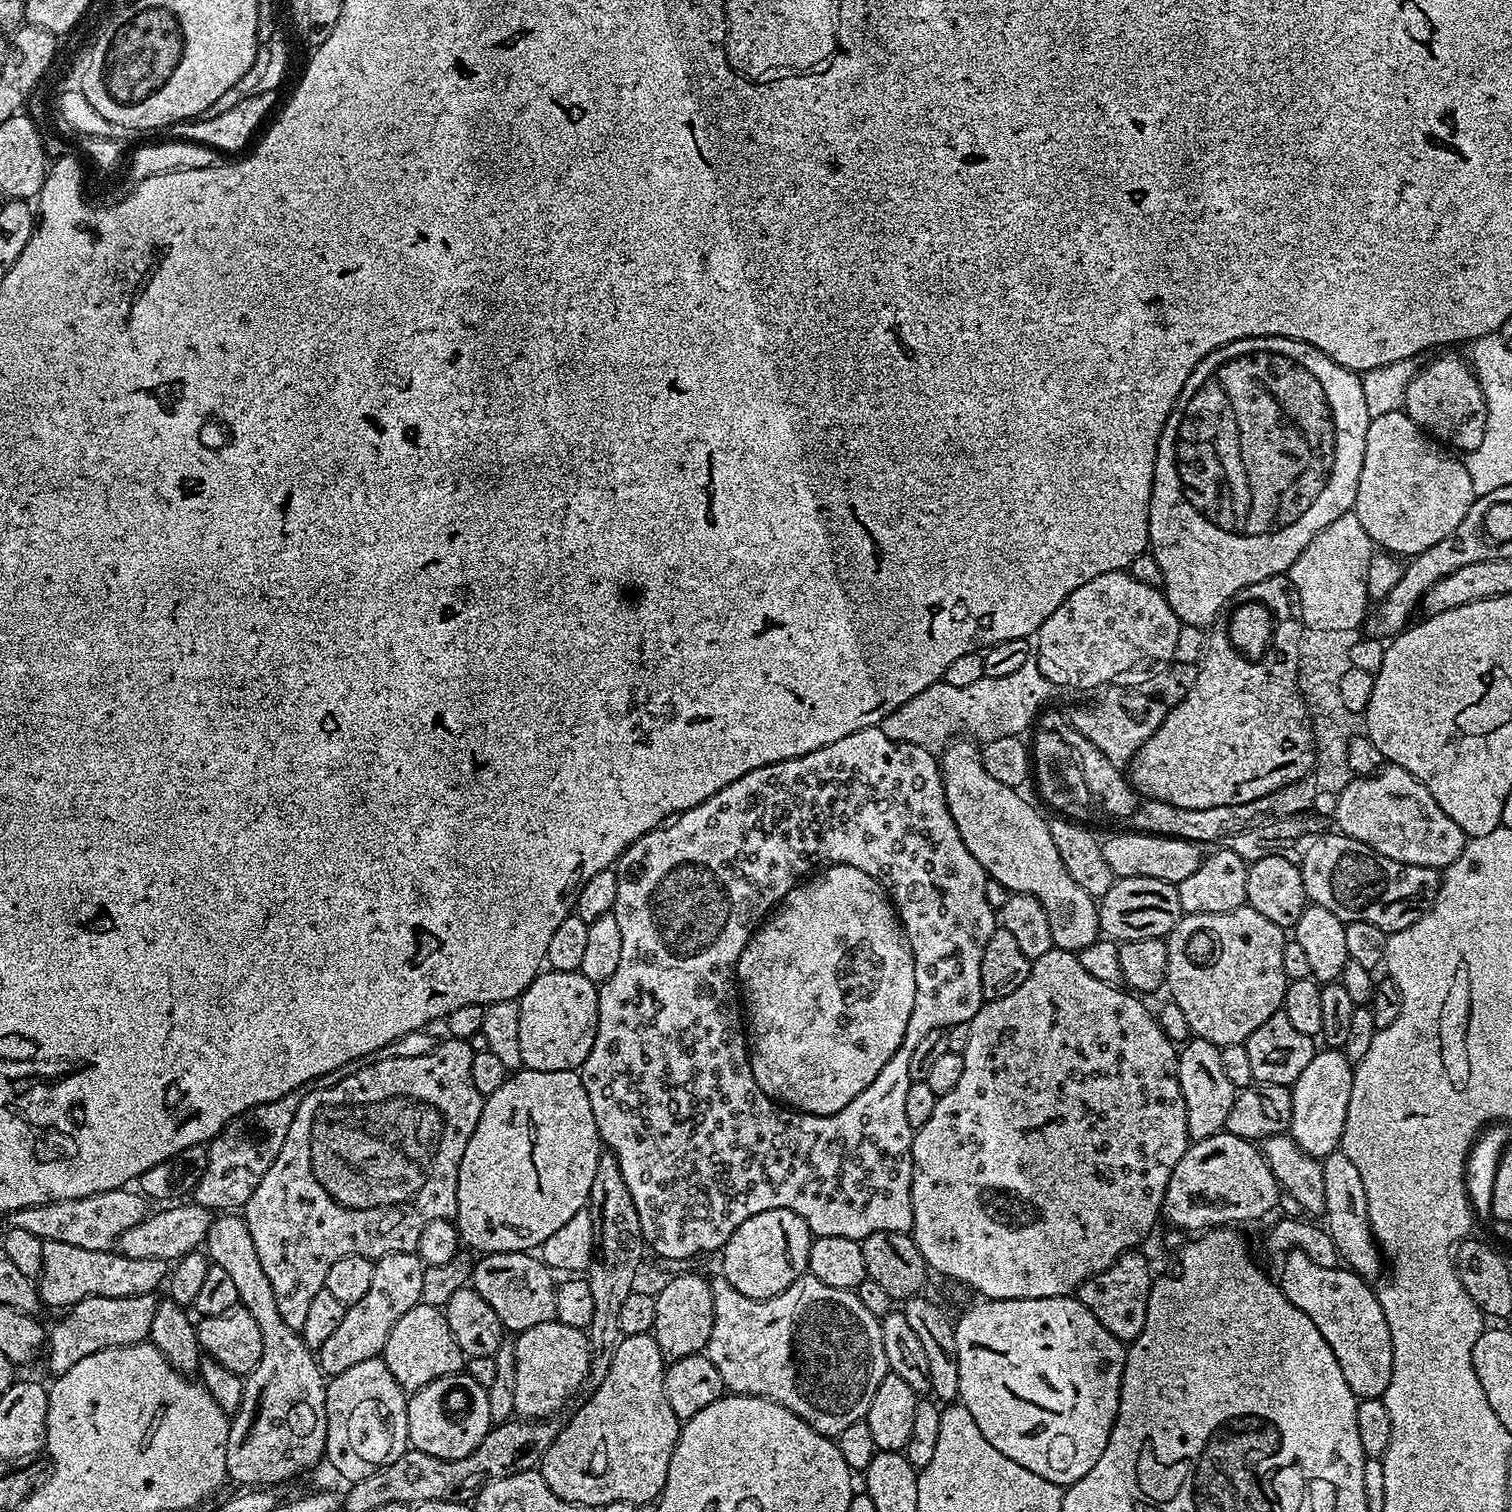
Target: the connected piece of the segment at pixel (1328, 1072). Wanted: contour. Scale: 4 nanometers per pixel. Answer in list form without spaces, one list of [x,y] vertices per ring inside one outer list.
[[[1338,1048],[1317,1050],[1306,1070],[1291,1084],[1292,1113],[1288,1132],[1292,1140],[1306,1154],[1317,1158],[1329,1156],[1340,1147],[1346,1126],[1346,1110],[1350,1106],[1350,1086],[1354,1071],[1353,1061]]]

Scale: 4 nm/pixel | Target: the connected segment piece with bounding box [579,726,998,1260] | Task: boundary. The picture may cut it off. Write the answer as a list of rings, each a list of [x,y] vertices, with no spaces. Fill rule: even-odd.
[[[878,726],[863,728],[810,754],[802,754],[798,758],[790,758],[777,764],[767,764],[758,770],[742,774],[742,778],[718,790],[718,794],[706,798],[706,802],[680,813],[679,816],[671,817],[659,828],[642,834],[642,838],[635,840],[620,855],[614,867],[618,878],[618,898],[614,915],[618,930],[622,930],[622,958],[618,962],[618,970],[614,970],[614,974],[605,984],[599,985],[598,1026],[594,1046],[579,1073],[586,1086],[586,1094],[590,1094],[590,1110],[594,1110],[594,1122],[598,1126],[601,1141],[606,1145],[607,1151],[615,1154],[622,1170],[622,1178],[626,1178],[626,1190],[630,1190],[630,1198],[634,1198],[634,1210],[638,1210],[638,1222],[645,1245],[668,1260],[688,1260],[699,1252],[719,1253],[730,1234],[734,1234],[734,1230],[738,1230],[738,1226],[742,1226],[746,1218],[754,1218],[754,1214],[762,1214],[766,1210],[790,1210],[798,1214],[806,1222],[813,1237],[841,1236],[861,1241],[875,1232],[911,1233],[914,1218],[914,1129],[910,1122],[906,1122],[906,1090],[910,1090],[913,1082],[910,1078],[910,1054],[914,1054],[914,1046],[918,1046],[918,1041],[924,1035],[930,1034],[930,1030],[947,1030],[956,1023],[973,1020],[978,1014],[981,1004],[985,1003],[982,994],[982,954],[986,950],[986,942],[990,942],[990,934],[994,934],[998,926],[997,913],[990,906],[990,902],[986,902],[986,882],[990,877],[978,862],[978,858],[974,858],[974,854],[966,850],[966,842],[962,842],[958,826],[954,818],[950,818],[944,780],[940,776],[939,759],[922,746],[903,744],[886,738],[886,734],[882,734]],[[834,864],[854,866],[854,870],[870,874],[870,878],[878,881],[888,893],[888,899],[892,901],[900,924],[908,935],[914,958],[916,989],[914,1010],[910,1010],[910,1022],[906,1022],[902,1046],[898,1046],[890,1062],[886,1062],[886,1066],[878,1070],[878,1078],[874,1078],[874,1082],[870,1082],[870,1086],[866,1086],[866,1090],[862,1090],[862,1094],[858,1094],[858,1098],[854,1098],[850,1106],[842,1106],[838,1114],[812,1116],[809,1112],[798,1112],[781,1106],[766,1095],[758,1082],[754,1082],[750,1044],[746,1039],[746,1020],[742,1015],[742,1000],[738,995],[736,963],[752,933],[784,899],[788,891],[809,874]]]

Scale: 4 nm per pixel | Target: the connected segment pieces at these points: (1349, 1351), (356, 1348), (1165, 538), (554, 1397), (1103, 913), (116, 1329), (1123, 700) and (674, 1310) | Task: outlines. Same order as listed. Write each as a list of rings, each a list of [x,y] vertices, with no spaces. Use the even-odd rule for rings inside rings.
[[[1297,1248],[1291,1249],[1283,1260],[1284,1265],[1280,1268],[1280,1276],[1278,1275],[1280,1289],[1286,1294],[1286,1298],[1290,1298],[1290,1302],[1294,1302],[1294,1306],[1298,1306],[1298,1310],[1302,1310],[1302,1314],[1306,1314],[1306,1318],[1310,1318],[1310,1322],[1314,1322],[1314,1326],[1318,1326],[1330,1350],[1334,1350],[1334,1358],[1338,1358],[1338,1366],[1342,1366],[1346,1386],[1350,1386],[1350,1390],[1360,1400],[1381,1399],[1386,1386],[1390,1386],[1394,1350],[1390,1338],[1390,1326],[1386,1326],[1386,1314],[1382,1314],[1382,1306],[1376,1297],[1376,1288],[1347,1267],[1318,1266],[1318,1262],[1306,1258],[1306,1254]]]
[[[399,1252],[386,1254],[375,1261],[370,1290],[366,1290],[362,1302],[354,1302],[345,1307],[342,1322],[315,1353],[316,1362],[325,1377],[343,1374],[357,1362],[366,1362],[366,1358],[374,1358],[383,1353],[386,1338],[390,1338],[390,1330],[394,1330],[394,1322],[398,1322],[398,1318],[402,1318],[406,1310],[420,1303],[422,1274],[426,1264],[418,1257],[416,1252]]]
[[[1251,336],[1230,342],[1202,358],[1196,369],[1186,378],[1186,386],[1178,394],[1172,413],[1166,418],[1164,429],[1158,438],[1158,450],[1154,462],[1154,478],[1150,494],[1150,522],[1148,523],[1148,543],[1152,557],[1162,570],[1164,596],[1170,602],[1170,610],[1180,620],[1181,625],[1192,624],[1204,628],[1217,623],[1224,603],[1231,596],[1243,593],[1254,582],[1287,573],[1288,567],[1310,546],[1314,534],[1326,530],[1334,518],[1353,511],[1358,494],[1358,478],[1362,474],[1362,458],[1366,454],[1366,430],[1369,414],[1366,397],[1362,395],[1362,382],[1357,373],[1338,366],[1322,350],[1294,338],[1281,336]]]
[[[555,1319],[530,1326],[530,1330],[515,1337],[514,1343],[518,1374],[518,1383],[514,1386],[515,1415],[525,1420],[551,1417],[576,1391],[581,1391],[587,1378],[591,1360],[587,1335]]]
[[[1120,878],[1106,890],[1106,894],[1099,897],[1098,911],[1100,914],[1101,933],[1109,940],[1123,942],[1138,938],[1164,938],[1174,930],[1174,926],[1181,918],[1178,890],[1175,884],[1167,884],[1158,878]]]
[[[138,1294],[126,1298],[87,1296],[73,1304],[53,1328],[46,1332],[46,1357],[52,1374],[70,1370],[74,1362],[82,1362],[90,1354],[107,1348],[125,1348],[148,1340],[150,1322],[154,1322],[154,1310],[158,1300],[153,1294]]]
[[[1112,682],[1099,693],[1097,700],[1089,704],[1076,704],[1066,713],[1066,719],[1082,734],[1096,749],[1107,759],[1104,768],[1114,764],[1117,766],[1127,765],[1136,755],[1148,739],[1162,726],[1166,718],[1169,705],[1161,700],[1150,698],[1139,687],[1123,688],[1120,682]],[[1101,695],[1101,696],[1100,696]]]
[[[684,1272],[673,1280],[664,1284],[661,1292],[655,1293],[656,1309],[654,1310],[654,1326],[652,1332],[656,1337],[658,1346],[662,1350],[665,1361],[681,1360],[687,1356],[701,1355],[707,1349],[710,1342],[710,1330],[714,1326],[714,1298],[712,1297],[712,1286],[707,1279],[695,1276],[692,1272]]]

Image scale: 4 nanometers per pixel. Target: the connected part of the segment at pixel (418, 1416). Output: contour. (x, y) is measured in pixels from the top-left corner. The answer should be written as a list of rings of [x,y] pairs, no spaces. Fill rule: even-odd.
[[[457,1374],[451,1378],[431,1380],[426,1386],[408,1396],[408,1442],[415,1451],[430,1454],[443,1460],[466,1458],[492,1431],[488,1390],[478,1386],[474,1378],[467,1374]],[[452,1395],[464,1399],[464,1412],[452,1416],[448,1409],[448,1399]]]

